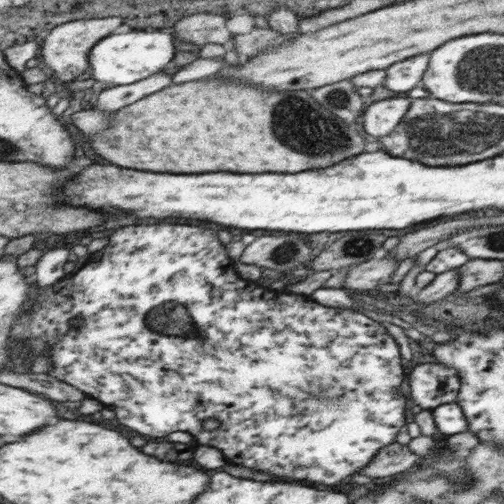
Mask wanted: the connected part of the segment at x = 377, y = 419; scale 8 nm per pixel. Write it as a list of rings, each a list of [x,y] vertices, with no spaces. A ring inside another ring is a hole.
[[[188,224],[126,226],[126,228],[120,228],[120,230],[116,230],[116,232],[112,234],[112,242],[110,242],[104,250],[98,252],[98,260],[88,260],[88,262],[86,262],[86,264],[84,264],[74,276],[66,276],[66,278],[62,278],[56,286],[50,286],[50,288],[38,288],[38,294],[34,296],[34,300],[28,302],[28,308],[24,308],[24,314],[20,314],[20,318],[16,320],[16,328],[12,328],[12,338],[16,338],[16,342],[20,342],[20,344],[24,344],[24,346],[32,346],[32,348],[30,348],[30,354],[28,354],[30,360],[34,360],[42,350],[48,350],[48,354],[52,356],[52,358],[50,358],[50,360],[52,360],[52,368],[50,368],[50,372],[48,372],[50,376],[54,376],[54,378],[58,378],[58,380],[64,380],[64,382],[72,384],[74,388],[82,390],[84,394],[88,394],[88,396],[100,400],[101,404],[103,404],[103,402],[104,404],[108,404],[108,406],[110,406],[115,412],[120,424],[128,426],[128,428],[132,428],[132,430],[136,430],[136,432],[140,432],[140,434],[144,434],[144,436],[166,438],[168,434],[178,432],[178,430],[182,430],[182,432],[190,432],[196,444],[217,448],[222,452],[226,458],[226,462],[229,464],[238,464],[238,466],[246,466],[246,468],[254,468],[254,470],[264,470],[264,472],[270,472],[272,476],[278,476],[278,478],[282,478],[282,474],[308,474],[308,478],[288,478],[288,480],[306,480],[306,482],[316,482],[316,484],[336,486],[336,484],[340,484],[342,480],[346,480],[350,474],[356,474],[362,466],[366,466],[366,464],[374,458],[374,454],[378,453],[380,448],[392,444],[396,435],[400,432],[400,428],[406,424],[406,398],[403,395],[398,396],[399,394],[396,391],[400,389],[400,384],[402,384],[402,379],[407,373],[408,365],[405,364],[400,356],[400,351],[398,350],[399,346],[396,341],[394,341],[392,335],[387,333],[386,327],[384,327],[382,323],[374,320],[368,315],[355,311],[354,309],[326,307],[314,301],[314,299],[311,299],[308,295],[277,292],[270,290],[267,286],[259,286],[258,284],[254,286],[254,290],[258,288],[258,294],[254,294],[254,296],[258,296],[258,298],[254,298],[254,296],[250,296],[250,298],[248,298],[248,296],[242,298],[242,292],[250,288],[250,286],[248,286],[249,282],[240,280],[240,278],[236,276],[234,268],[230,268],[230,266],[232,266],[232,260],[228,258],[226,248],[218,242],[214,230],[200,228],[200,226],[188,226]],[[72,318],[82,318],[82,320],[84,320],[82,326],[76,328],[76,330],[70,328],[70,320],[72,320]],[[211,418],[220,422],[220,428],[216,428],[215,430],[204,429],[204,422]]]

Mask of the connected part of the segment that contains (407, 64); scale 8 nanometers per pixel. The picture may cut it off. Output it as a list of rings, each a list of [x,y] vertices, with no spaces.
[[[422,54],[392,64],[386,69],[383,86],[392,92],[408,92],[420,86],[428,60],[430,60],[430,54],[428,56]]]

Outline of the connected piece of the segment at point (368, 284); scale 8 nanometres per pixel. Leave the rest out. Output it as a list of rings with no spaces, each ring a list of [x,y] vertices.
[[[389,255],[352,265],[346,272],[342,288],[350,292],[377,289],[388,283],[398,265],[398,260]]]

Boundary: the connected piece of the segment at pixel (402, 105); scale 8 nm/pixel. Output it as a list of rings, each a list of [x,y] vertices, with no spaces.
[[[392,97],[375,101],[363,111],[364,127],[368,134],[384,140],[404,118],[412,102],[409,97]]]

